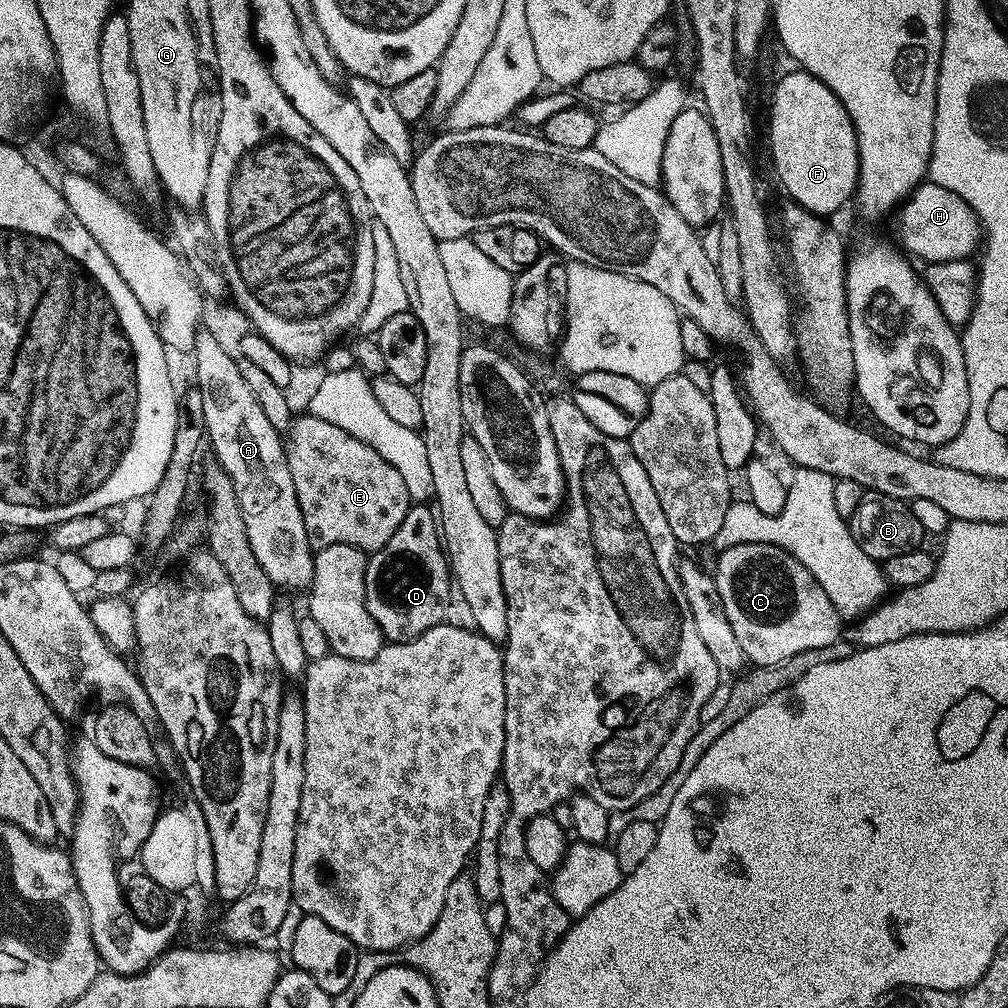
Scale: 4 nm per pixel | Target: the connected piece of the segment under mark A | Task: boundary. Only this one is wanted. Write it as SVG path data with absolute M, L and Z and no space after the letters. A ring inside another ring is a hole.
M205 330L197 331L194 387L202 394L206 440L209 445L212 443L211 455L223 466L224 472L230 474L238 510L242 510L246 538L250 540L250 550L258 560L258 566L277 589L304 590L311 585L314 574L314 548L308 542L302 522L298 494L294 494L286 444L240 375L236 356L228 351L216 336Z

